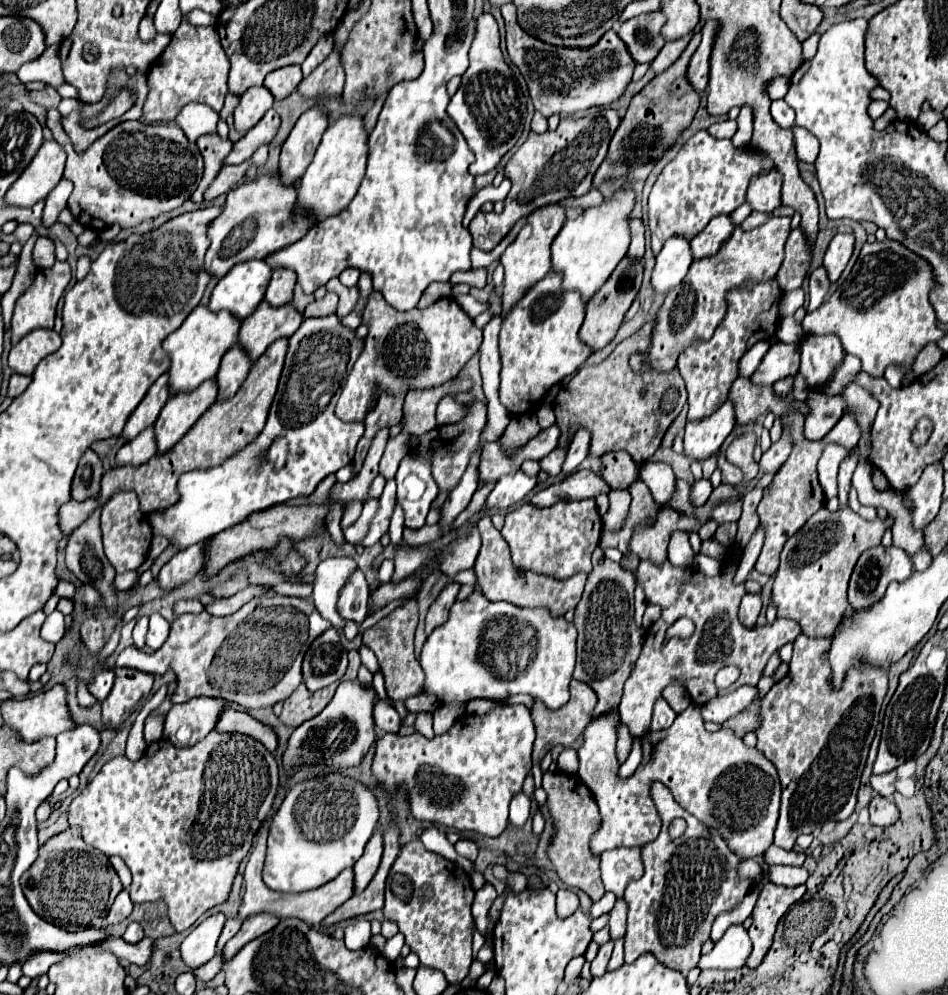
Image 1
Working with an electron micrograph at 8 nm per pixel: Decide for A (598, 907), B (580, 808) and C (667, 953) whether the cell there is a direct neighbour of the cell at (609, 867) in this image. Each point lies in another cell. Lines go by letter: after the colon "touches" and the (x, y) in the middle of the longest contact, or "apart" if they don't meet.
A: touches (613, 893)
B: touches (600, 875)
C: touches (637, 878)

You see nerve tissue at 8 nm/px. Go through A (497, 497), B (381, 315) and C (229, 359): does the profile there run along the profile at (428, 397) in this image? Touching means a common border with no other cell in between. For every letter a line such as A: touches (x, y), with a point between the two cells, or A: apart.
A: apart
B: touches (431, 386)
C: apart

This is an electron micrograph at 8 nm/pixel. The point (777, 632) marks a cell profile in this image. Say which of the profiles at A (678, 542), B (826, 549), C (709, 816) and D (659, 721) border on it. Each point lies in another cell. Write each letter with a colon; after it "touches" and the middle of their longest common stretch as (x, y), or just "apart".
A: touches (678, 566)
B: touches (792, 620)
C: touches (619, 716)
D: touches (652, 713)

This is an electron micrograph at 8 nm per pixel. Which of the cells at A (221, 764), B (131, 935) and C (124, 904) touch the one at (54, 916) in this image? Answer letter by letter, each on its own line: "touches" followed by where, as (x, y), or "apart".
A: touches (88, 843)
B: apart
C: touches (111, 906)

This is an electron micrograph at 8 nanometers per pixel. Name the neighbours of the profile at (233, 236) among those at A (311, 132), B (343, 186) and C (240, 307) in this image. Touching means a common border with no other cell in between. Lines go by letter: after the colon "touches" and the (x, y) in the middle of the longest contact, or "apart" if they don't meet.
A: touches (286, 183)
B: touches (299, 206)
C: touches (239, 263)

